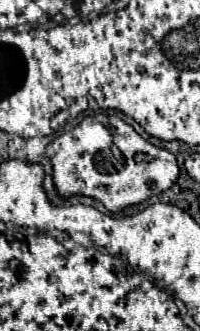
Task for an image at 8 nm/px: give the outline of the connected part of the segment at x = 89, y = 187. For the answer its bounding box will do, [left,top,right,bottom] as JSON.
[45,114,179,214]

